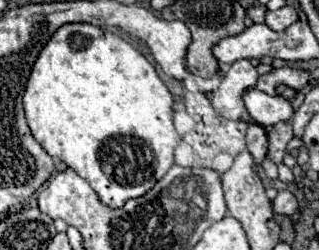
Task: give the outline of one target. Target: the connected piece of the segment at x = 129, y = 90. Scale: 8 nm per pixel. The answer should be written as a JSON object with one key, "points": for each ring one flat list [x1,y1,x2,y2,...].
{"points":[[88,23,56,29,32,65,22,103,32,137,40,147,86,179,106,207,116,209,128,199,144,195,174,165,172,151,180,143,180,135,172,125,172,95,154,65,108,29]]}

